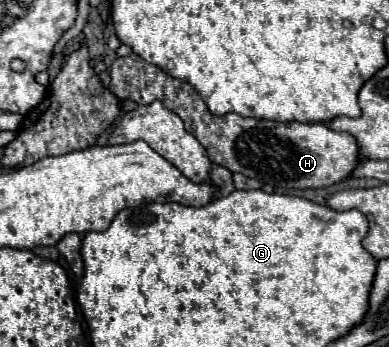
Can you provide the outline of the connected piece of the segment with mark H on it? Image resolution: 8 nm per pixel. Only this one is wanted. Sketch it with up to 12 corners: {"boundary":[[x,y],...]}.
{"boundary":[[136,53],[110,91],[160,99],[212,163],[278,191],[328,187],[360,159],[324,123],[212,115],[188,81]]}

